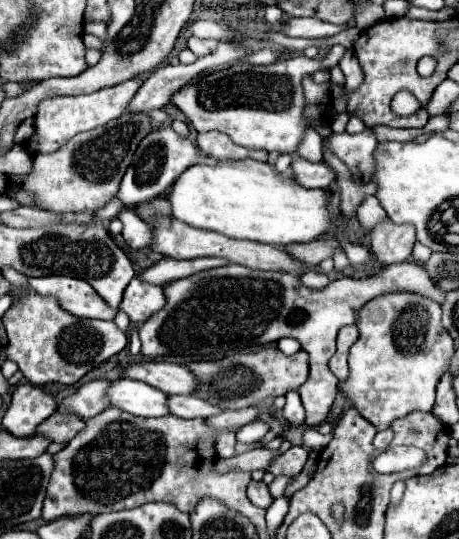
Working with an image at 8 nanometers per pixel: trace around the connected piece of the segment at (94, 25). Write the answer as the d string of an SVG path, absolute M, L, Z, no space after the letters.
M83 18L83 30L85 30L85 34L95 34L95 36L99 36L103 40L105 28L107 26L103 26L101 20L87 20L87 18Z

